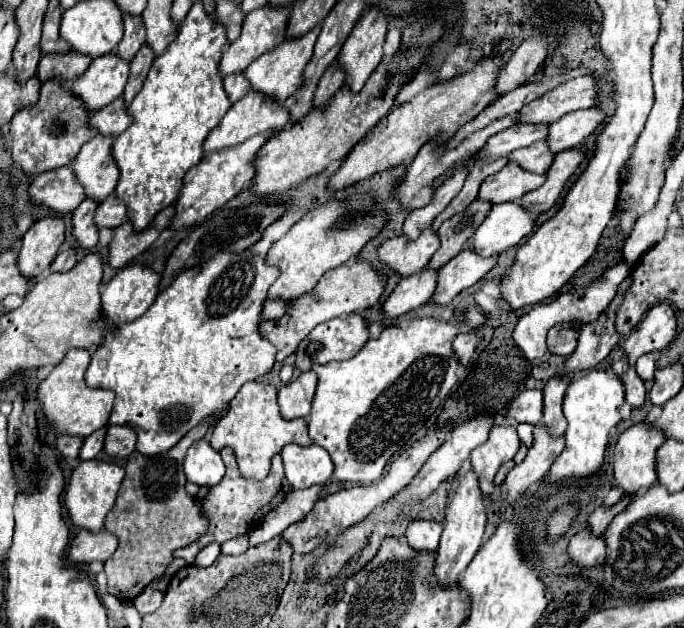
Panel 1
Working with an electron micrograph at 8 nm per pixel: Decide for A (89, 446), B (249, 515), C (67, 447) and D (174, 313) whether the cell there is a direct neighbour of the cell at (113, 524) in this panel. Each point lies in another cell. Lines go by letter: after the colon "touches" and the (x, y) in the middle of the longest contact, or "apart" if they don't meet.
A: apart
B: touches (201, 536)
C: apart
D: touches (175, 444)

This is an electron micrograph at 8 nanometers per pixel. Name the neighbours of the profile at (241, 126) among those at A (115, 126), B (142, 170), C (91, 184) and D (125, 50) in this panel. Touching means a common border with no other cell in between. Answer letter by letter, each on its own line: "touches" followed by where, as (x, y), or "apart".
A: apart
B: touches (212, 129)
C: apart
D: apart

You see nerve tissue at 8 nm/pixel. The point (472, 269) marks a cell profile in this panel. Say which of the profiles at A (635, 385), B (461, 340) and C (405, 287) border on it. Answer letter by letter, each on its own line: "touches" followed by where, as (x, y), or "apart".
A: apart
B: apart
C: touches (435, 286)

